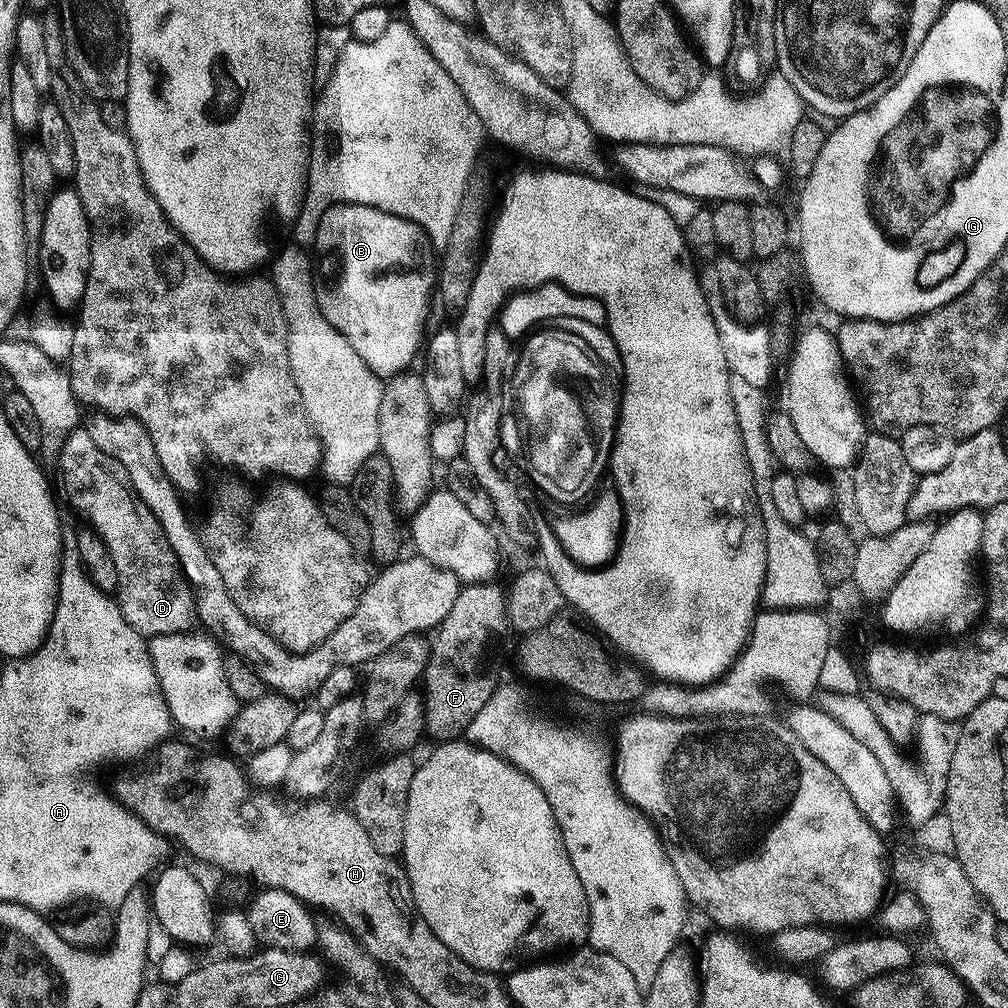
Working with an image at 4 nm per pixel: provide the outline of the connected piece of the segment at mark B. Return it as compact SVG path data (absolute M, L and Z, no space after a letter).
M336 204L322 214L314 248L324 255L318 260L316 301L326 322L354 346L358 358L366 362L373 376L389 378L403 373L421 351L426 336L424 323L428 320L428 303L431 300L433 303L434 285L438 280L437 265L432 265L432 241L424 229L406 218L370 206Z

